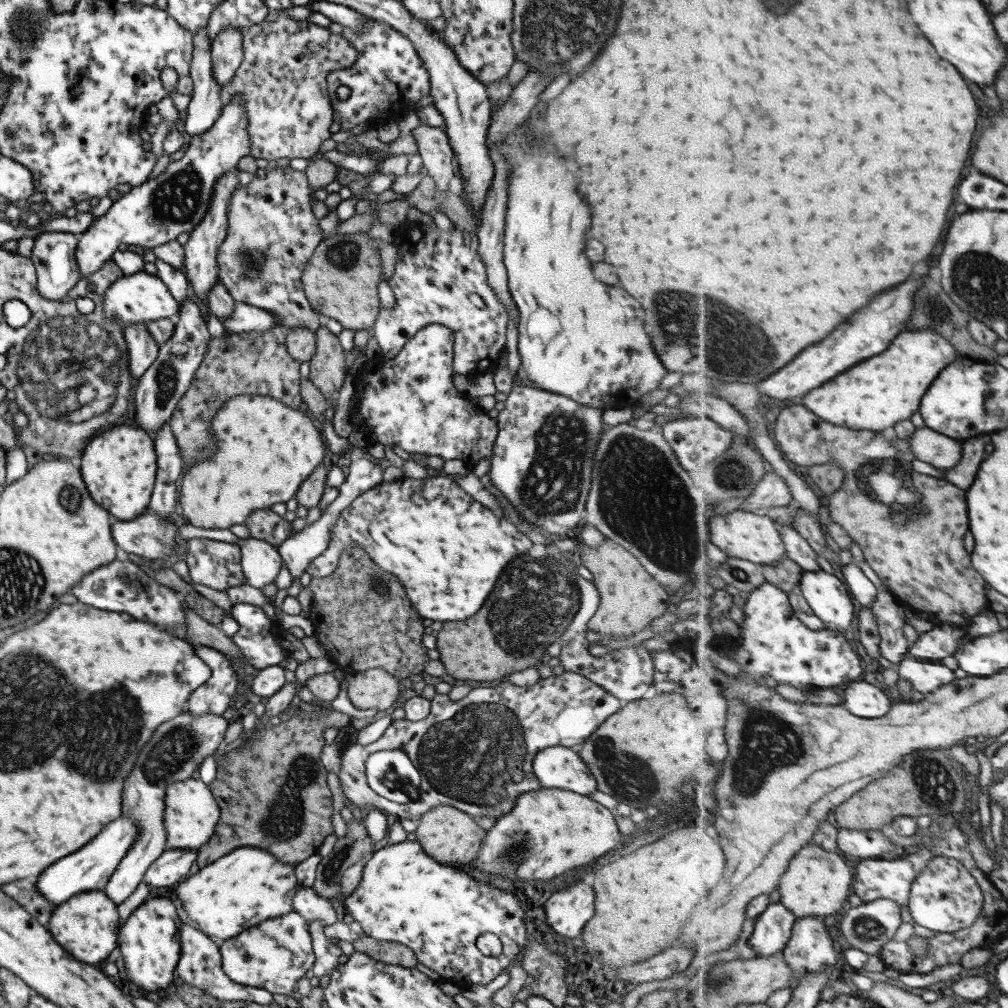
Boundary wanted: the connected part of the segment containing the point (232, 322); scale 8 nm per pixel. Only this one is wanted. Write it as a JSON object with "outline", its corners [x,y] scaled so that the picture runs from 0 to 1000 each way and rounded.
{"outline":[[[233,301],[230,313],[219,317],[220,327],[229,329],[261,329],[274,322],[277,323],[267,309],[243,301]]]}

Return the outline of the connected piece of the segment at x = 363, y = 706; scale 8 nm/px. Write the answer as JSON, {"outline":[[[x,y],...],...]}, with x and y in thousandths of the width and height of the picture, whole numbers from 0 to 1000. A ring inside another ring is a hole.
{"outline":[[[379,663],[345,669],[342,675],[346,697],[356,704],[372,703],[376,709],[388,704],[388,699],[395,694],[401,680]]]}

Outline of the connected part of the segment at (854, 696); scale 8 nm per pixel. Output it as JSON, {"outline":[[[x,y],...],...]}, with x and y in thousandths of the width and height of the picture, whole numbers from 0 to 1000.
{"outline":[[[846,676],[835,683],[837,700],[842,706],[854,712],[873,713],[885,702],[883,691],[866,679],[858,676]]]}

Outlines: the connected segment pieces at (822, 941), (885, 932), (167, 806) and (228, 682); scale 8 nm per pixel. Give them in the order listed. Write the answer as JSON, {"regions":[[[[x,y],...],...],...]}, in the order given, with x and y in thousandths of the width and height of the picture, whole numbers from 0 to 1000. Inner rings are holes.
{"regions":[[[[802,909],[792,911],[786,923],[786,930],[777,946],[790,964],[786,977],[787,982],[795,971],[810,964],[823,966],[828,960],[830,950],[828,947],[832,940],[826,937],[816,910]]],[[[873,891],[843,900],[832,918],[844,939],[863,947],[873,947],[893,923],[895,901],[884,892]]],[[[193,771],[168,777],[163,786],[162,821],[165,842],[195,843],[211,829],[212,817],[217,813],[217,803],[209,785]]],[[[194,640],[193,649],[208,663],[208,672],[189,687],[185,703],[192,711],[203,707],[219,710],[234,686],[234,671],[228,653],[215,644]]]]}

